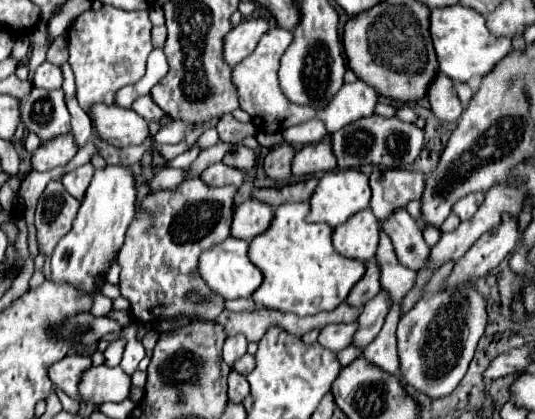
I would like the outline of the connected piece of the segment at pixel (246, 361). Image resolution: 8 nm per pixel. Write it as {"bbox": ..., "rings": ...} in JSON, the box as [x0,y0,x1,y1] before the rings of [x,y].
{"bbox":[234,354,256,376],"rings":[[[250,354],[242,356],[242,358],[234,364],[234,370],[236,370],[236,372],[240,372],[242,376],[248,376],[254,368],[256,368],[256,360],[254,360],[254,356],[250,356]]]}

